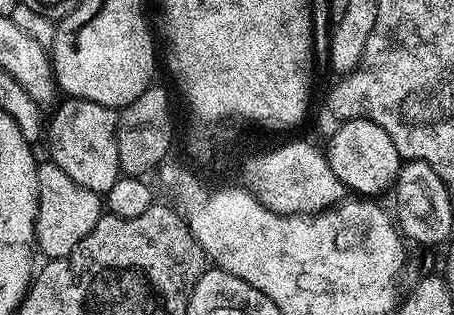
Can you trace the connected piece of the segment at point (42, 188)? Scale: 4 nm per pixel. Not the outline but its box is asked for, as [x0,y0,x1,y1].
[35,162,103,260]

